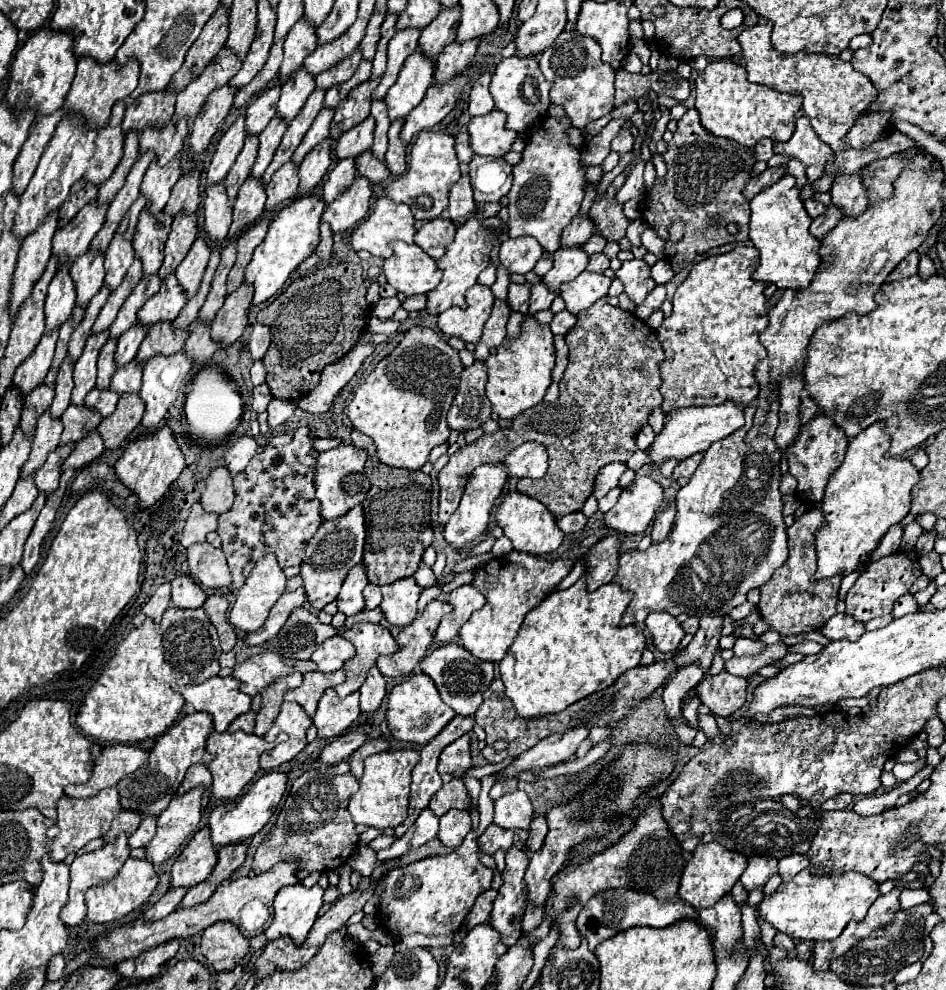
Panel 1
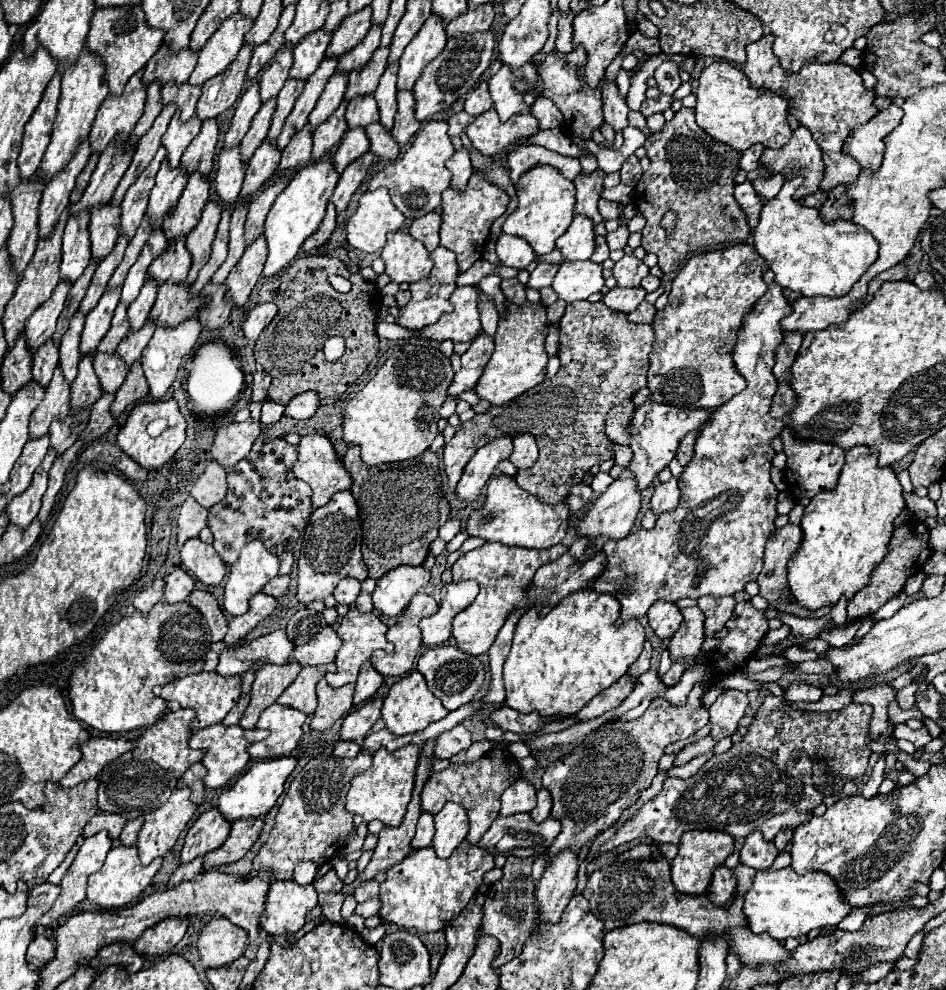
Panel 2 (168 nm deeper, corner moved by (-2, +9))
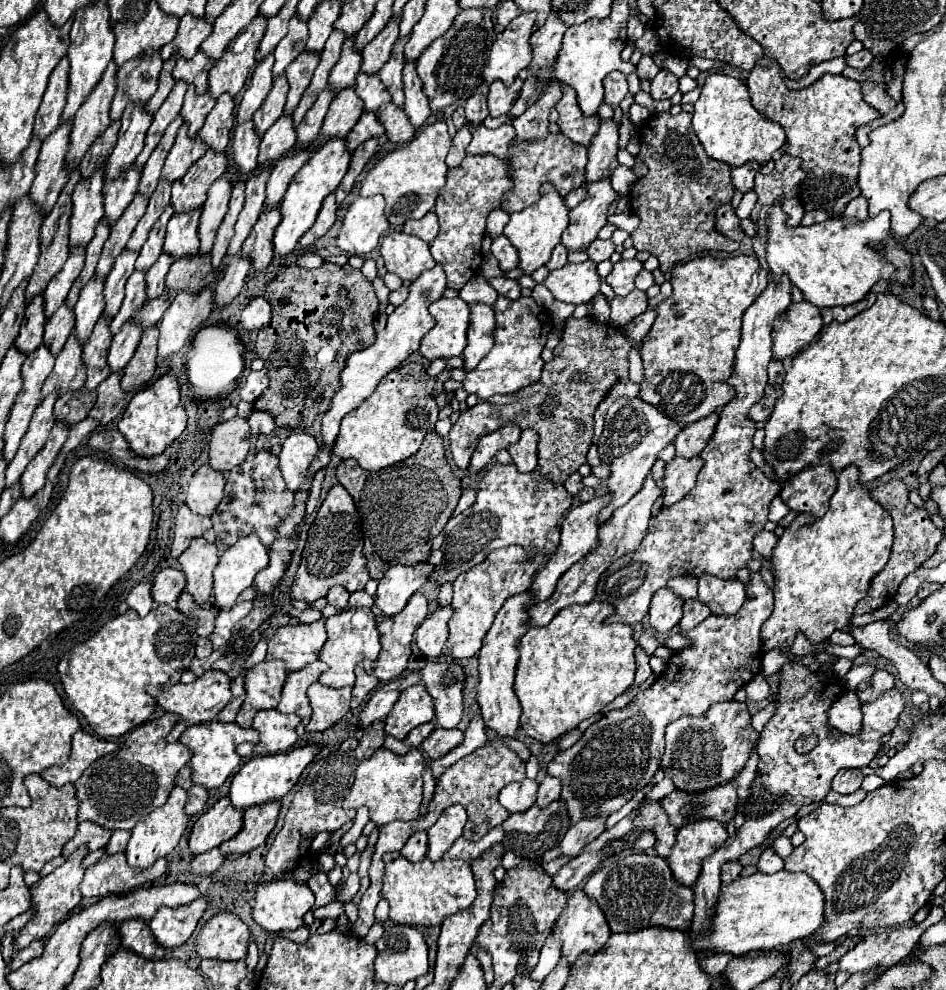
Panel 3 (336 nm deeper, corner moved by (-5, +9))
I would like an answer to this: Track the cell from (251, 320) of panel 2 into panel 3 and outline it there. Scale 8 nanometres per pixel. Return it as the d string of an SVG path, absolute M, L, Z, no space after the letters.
M255 298L241 314L241 326L249 332L259 332L271 320L271 304L265 298Z

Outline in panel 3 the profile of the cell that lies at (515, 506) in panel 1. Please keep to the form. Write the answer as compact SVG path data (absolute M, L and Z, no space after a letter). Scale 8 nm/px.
M493 464L481 480L475 504L447 522L443 530L445 542L441 546L445 560L435 566L435 572L429 578L437 584L453 582L457 574L473 568L481 558L485 560L489 552L511 544L519 544L527 550L539 548L553 554L559 546L561 520L571 504L573 496L565 490L565 486L539 480L533 472L521 474L515 464Z

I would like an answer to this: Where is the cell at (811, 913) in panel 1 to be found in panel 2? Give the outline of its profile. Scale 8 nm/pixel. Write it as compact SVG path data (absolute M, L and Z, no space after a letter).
M788 866L782 870L756 872L750 890L744 894L742 912L748 928L754 934L768 934L770 938L782 942L788 938L798 938L800 934L808 934L814 928L840 924L846 914L850 914L850 906L842 900L836 882L828 874L808 872L798 876Z

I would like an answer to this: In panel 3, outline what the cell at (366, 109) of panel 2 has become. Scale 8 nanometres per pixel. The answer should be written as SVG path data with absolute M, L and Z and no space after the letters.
M359 74L355 92L365 102L365 112L377 112L383 104L389 104L389 94L385 86L379 82L379 76Z

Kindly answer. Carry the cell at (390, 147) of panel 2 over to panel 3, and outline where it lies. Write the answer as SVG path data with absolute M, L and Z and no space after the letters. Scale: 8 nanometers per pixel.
M391 102L385 104L385 106L377 112L377 118L379 118L379 122L381 122L383 128L385 128L387 140L393 142L393 144L405 144L405 142L409 142L409 140L415 136L415 130L413 130L413 126L409 124L409 118L407 118L407 114L403 112L403 108L393 106Z

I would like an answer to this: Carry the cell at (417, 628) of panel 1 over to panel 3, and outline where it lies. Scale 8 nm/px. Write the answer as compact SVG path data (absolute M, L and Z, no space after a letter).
M415 594L409 602L407 602L407 608L401 610L399 614L395 614L393 618L385 620L385 622L379 622L379 634L381 634L381 644L383 644L383 650L379 654L377 660L365 660L361 662L361 666L365 668L365 672L369 672L371 676L379 678L381 682L391 682L391 680L397 680L405 668L407 668L407 660L411 656L411 644L413 644L413 634L417 630L417 626L427 618L427 612L429 612L429 604L427 604L427 598L423 594Z

